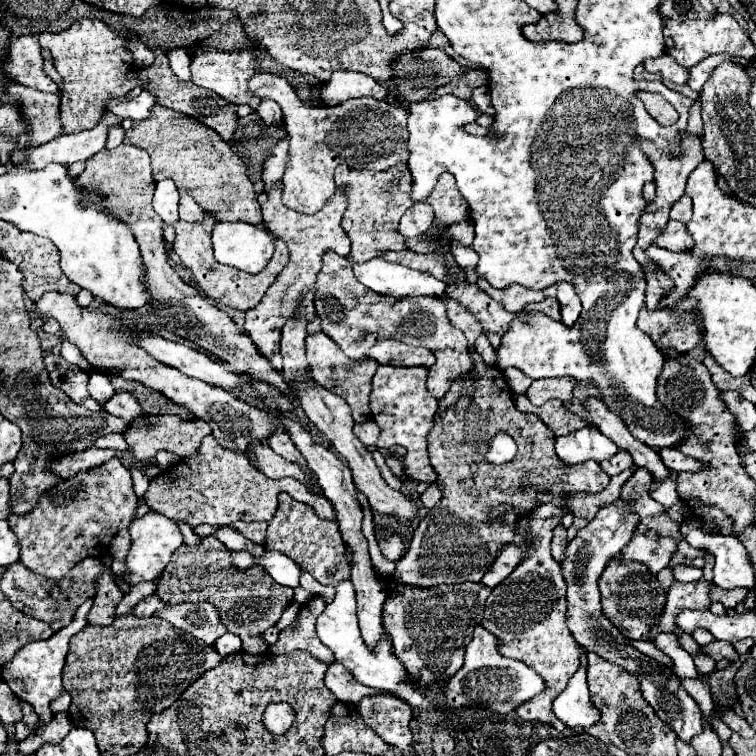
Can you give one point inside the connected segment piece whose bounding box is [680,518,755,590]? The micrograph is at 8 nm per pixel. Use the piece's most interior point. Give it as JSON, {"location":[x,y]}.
{"location":[733,568]}

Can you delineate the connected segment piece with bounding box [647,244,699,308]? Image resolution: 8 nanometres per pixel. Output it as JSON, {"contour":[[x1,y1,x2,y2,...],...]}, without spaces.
{"contour":[[651,246,647,250,651,260,659,262,663,270,675,280,675,292,667,300,663,300,663,308,673,308,679,298,687,294,687,288,691,288,691,280,695,280,695,268,699,268,699,260,695,256,687,256,687,252,669,252,659,246]]}

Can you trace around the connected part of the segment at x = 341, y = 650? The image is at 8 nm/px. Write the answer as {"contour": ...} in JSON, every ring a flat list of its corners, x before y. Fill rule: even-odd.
{"contour":[[341,580,336,586,336,594,332,603,326,606,326,609,317,619,317,636,321,638,321,642,325,646,329,646,329,650,335,654,335,660,341,662,355,676,357,682,361,682,365,686,371,686,371,688,389,690,389,692,397,694,401,700,405,700,409,706,413,706,413,692,407,690,407,684,387,684,387,676,409,676,403,662,399,662,395,652,393,652,389,634,385,634,381,638,381,642,371,650,363,642,363,636,361,636,361,630,359,630,356,604,355,590,351,580]]}

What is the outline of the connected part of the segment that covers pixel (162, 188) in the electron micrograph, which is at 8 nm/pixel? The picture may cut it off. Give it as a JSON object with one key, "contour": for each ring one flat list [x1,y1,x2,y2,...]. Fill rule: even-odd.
{"contour":[[173,180,157,182,157,190,153,196,153,208,171,226,175,224,175,220,179,220,177,202,179,202,179,190,177,190,175,182]]}

